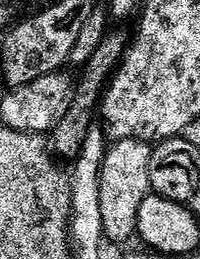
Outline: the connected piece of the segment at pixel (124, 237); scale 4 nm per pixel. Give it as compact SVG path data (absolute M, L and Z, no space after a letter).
M134 137L126 141L117 139L105 150L101 164L101 182L99 183L99 205L103 211L103 231L112 241L129 241L137 237L139 207L143 199L151 195L151 155L154 146L148 141L136 141Z

